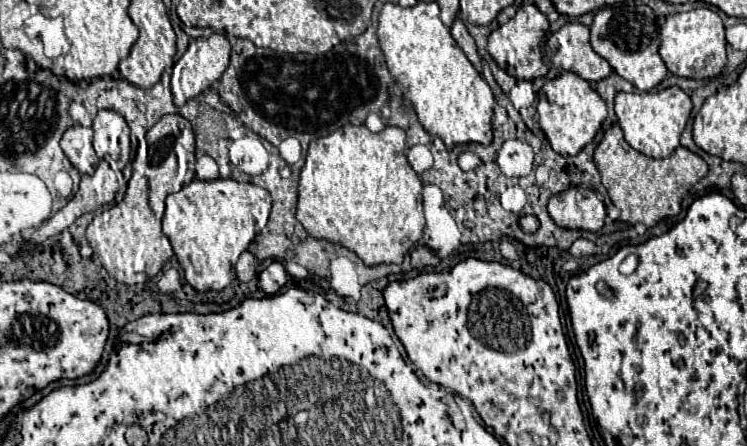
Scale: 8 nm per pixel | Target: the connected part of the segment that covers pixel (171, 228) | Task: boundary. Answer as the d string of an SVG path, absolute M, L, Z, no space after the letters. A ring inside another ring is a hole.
M192 179L178 193L166 197L162 233L168 237L186 281L196 291L222 291L234 281L234 265L252 243L258 223L266 225L270 216L270 193L254 183L234 179L200 181Z

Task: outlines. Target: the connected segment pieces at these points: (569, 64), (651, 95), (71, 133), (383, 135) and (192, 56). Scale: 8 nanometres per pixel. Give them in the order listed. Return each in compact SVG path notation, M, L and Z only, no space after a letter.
M566 23L546 41L548 59L564 69L578 73L586 81L602 81L612 73L610 63L600 57L590 45L590 27Z
M668 87L662 91L642 91L642 93L618 93L616 95L616 117L624 131L624 139L640 153L662 159L670 157L680 145L680 135L688 123L692 101L680 87Z
M72 125L62 141L60 141L62 151L70 159L70 163L82 173L82 175L92 175L98 165L98 157L92 147L92 129L82 127L82 125Z
M346 125L342 129L336 129L332 135L316 139L308 147L306 165L300 173L300 185L298 185L298 221L304 225L306 233L314 239L326 239L332 243L340 243L346 249L354 251L366 265L382 265L382 263L402 263L404 255L422 239L424 229L424 213L422 213L422 181L418 173L410 167L406 159L406 133L400 127L384 127L380 133L372 133L366 129L366 125Z
M212 33L206 39L204 37L192 39L186 53L174 64L172 70L170 85L174 104L181 107L192 97L208 91L212 83L222 77L228 63L230 63L230 43L222 33Z

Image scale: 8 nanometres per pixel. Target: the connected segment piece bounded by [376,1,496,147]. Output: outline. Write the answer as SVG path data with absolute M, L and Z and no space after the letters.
M434 1L400 7L386 3L378 17L378 41L386 57L386 65L406 101L416 109L416 115L430 135L444 141L446 147L458 143L492 143L492 111L494 95L484 77L472 67L462 49L450 35L450 29L440 21L440 9Z

